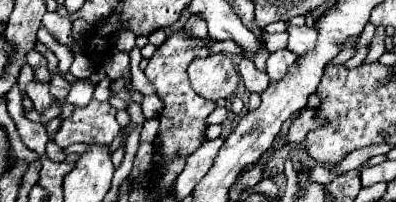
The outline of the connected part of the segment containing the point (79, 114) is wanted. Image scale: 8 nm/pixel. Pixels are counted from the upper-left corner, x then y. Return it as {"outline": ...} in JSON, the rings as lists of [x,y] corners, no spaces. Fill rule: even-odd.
{"outline":[[[91,99],[87,107],[75,107],[73,115],[61,121],[59,131],[53,135],[53,141],[61,149],[67,149],[73,143],[111,145],[119,131],[121,127],[115,119],[115,107]]]}

